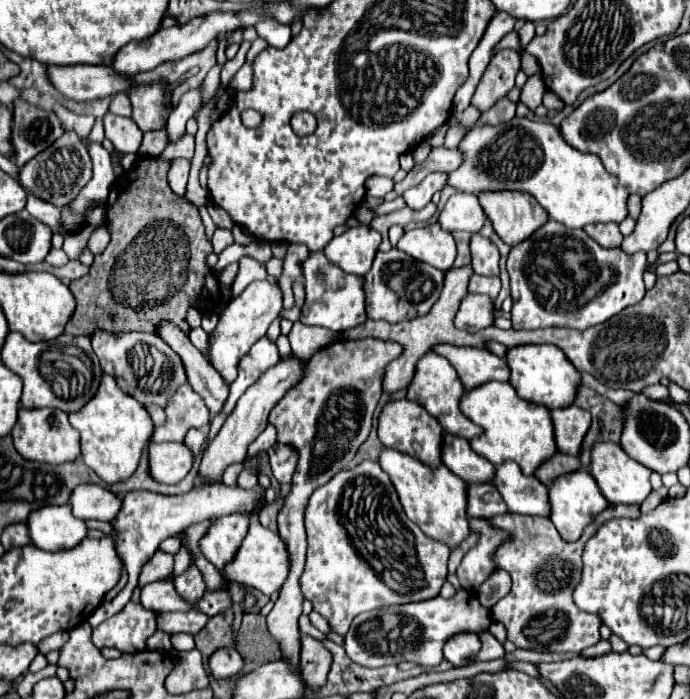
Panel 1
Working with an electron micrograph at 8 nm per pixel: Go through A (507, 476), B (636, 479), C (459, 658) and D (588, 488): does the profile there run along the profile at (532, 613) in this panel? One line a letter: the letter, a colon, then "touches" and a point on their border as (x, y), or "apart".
A: touches (528, 514)
B: touches (625, 503)
C: apart
D: touches (582, 531)

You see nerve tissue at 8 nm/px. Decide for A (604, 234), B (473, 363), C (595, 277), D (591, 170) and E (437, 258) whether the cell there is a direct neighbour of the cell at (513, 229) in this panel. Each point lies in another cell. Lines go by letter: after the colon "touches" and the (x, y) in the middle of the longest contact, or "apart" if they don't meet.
A: apart
B: apart
C: touches (532, 233)
D: touches (522, 192)
E: apart

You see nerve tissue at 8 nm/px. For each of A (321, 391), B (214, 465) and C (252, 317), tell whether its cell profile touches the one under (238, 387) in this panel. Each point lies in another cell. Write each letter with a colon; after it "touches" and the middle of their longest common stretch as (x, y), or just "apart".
A: apart
B: touches (242, 394)
C: touches (243, 356)

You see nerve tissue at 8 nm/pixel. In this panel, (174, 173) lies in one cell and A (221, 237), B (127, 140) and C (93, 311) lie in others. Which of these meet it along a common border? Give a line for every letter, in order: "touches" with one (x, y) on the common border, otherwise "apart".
A: apart
B: apart
C: touches (169, 184)

